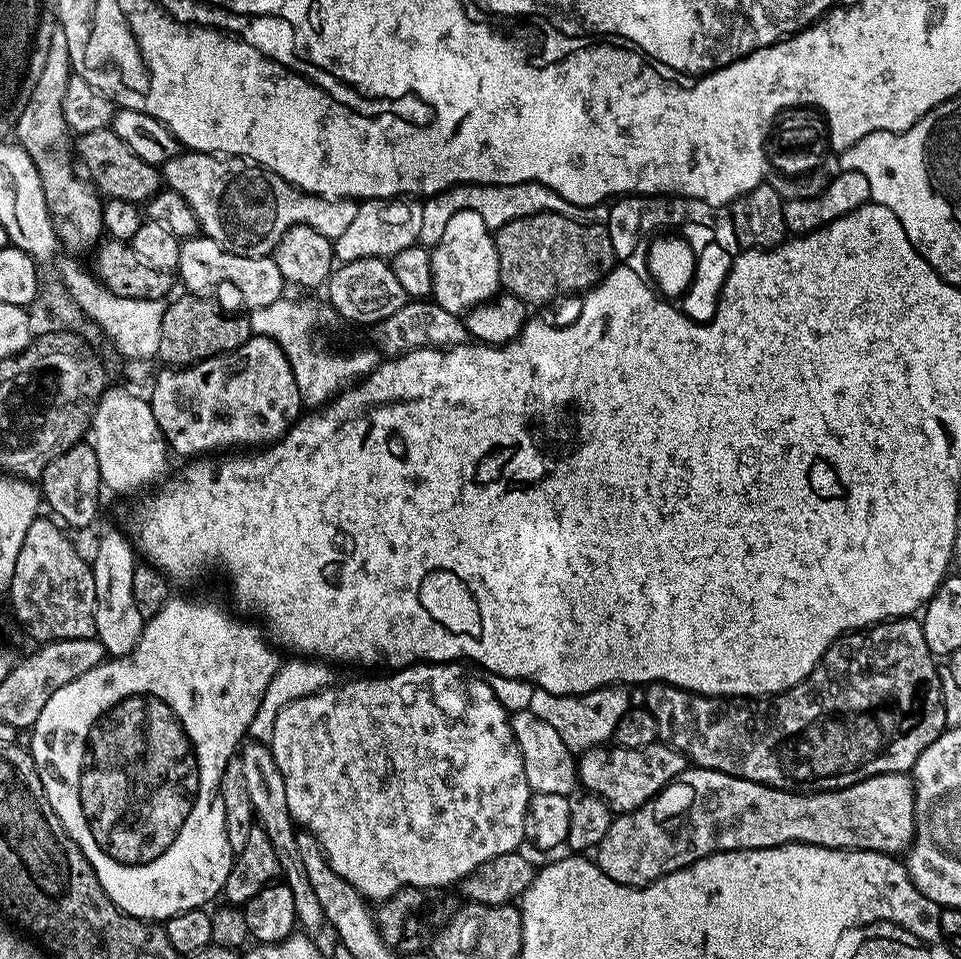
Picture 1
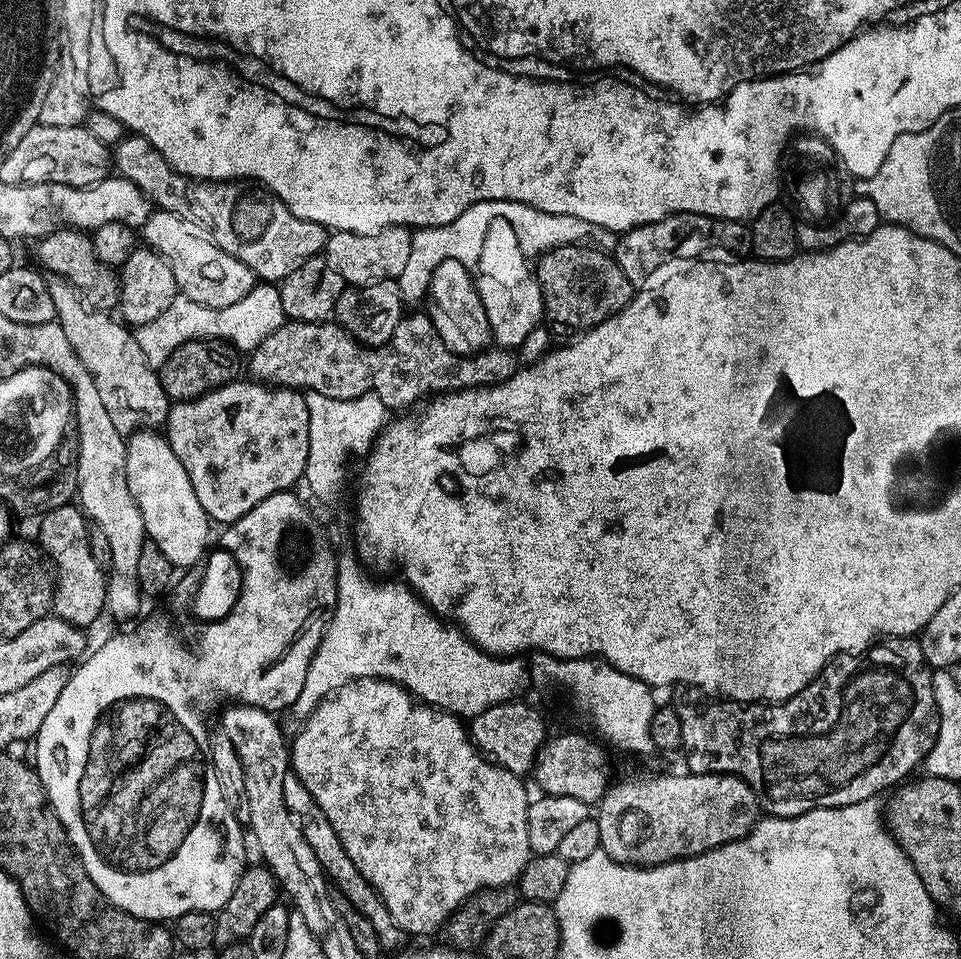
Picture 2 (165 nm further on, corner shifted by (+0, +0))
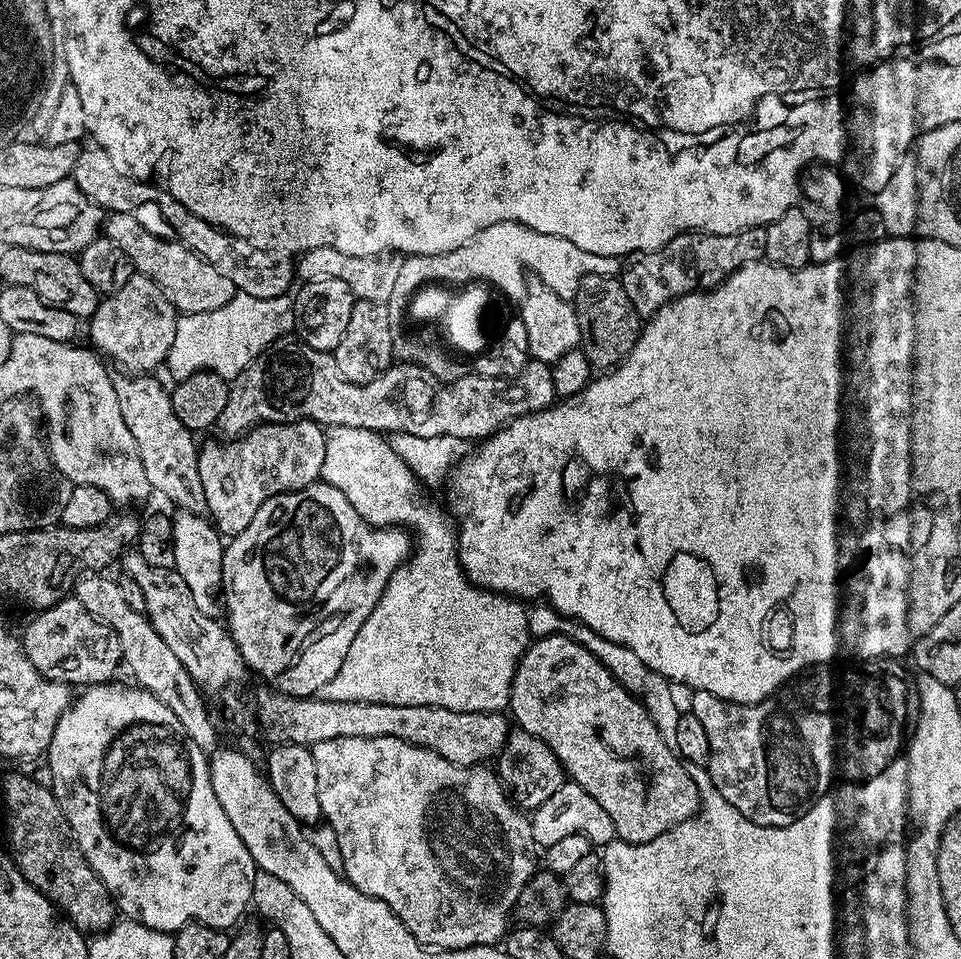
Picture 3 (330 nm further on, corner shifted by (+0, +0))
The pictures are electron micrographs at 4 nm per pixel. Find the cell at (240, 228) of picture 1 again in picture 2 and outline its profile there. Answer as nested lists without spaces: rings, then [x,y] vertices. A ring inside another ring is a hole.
[[[135,134],[125,135],[114,145],[114,168],[119,175],[126,176],[142,194],[146,194],[157,209],[176,212],[193,226],[199,226],[226,254],[238,258],[238,262],[246,262],[250,270],[261,281],[283,282],[298,265],[323,253],[328,243],[329,229],[318,222],[306,222],[306,218],[298,218],[277,196],[260,186],[242,180],[191,180],[170,166],[146,138]]]

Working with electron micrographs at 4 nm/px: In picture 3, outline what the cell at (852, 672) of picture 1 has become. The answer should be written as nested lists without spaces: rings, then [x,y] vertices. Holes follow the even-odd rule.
[[[864,658],[856,662],[860,664],[852,664],[849,668],[840,663],[817,664],[799,677],[799,680],[801,679],[800,684],[796,684],[797,682],[789,683],[783,690],[767,696],[765,700],[760,700],[756,704],[735,704],[710,694],[710,690],[695,690],[691,693],[690,710],[694,714],[694,718],[698,718],[698,722],[702,722],[702,727],[706,730],[706,738],[710,738],[710,754],[706,765],[710,778],[714,782],[718,794],[722,794],[722,798],[726,798],[726,802],[730,802],[730,806],[734,806],[734,810],[738,810],[743,816],[750,818],[750,822],[771,828],[790,826],[790,822],[802,818],[802,814],[806,814],[806,810],[813,808],[837,783],[836,771],[840,771],[844,775],[843,779],[848,782],[868,780],[872,776],[882,774],[882,770],[886,770],[886,766],[890,766],[890,762],[895,760],[905,747],[904,723],[908,720],[910,676],[908,680],[903,666],[900,665],[903,663],[896,658]]]

